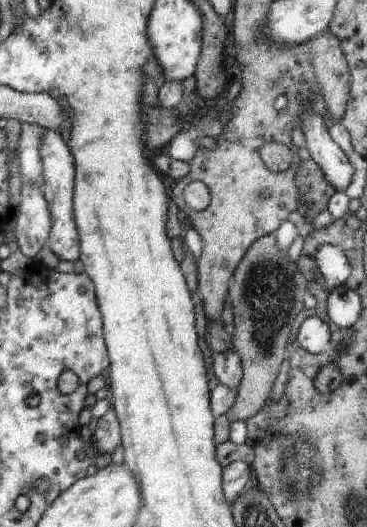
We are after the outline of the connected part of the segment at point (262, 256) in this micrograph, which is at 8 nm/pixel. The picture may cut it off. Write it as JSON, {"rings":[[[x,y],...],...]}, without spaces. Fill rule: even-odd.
{"rings":[[[275,233],[255,240],[234,271],[228,289],[228,301],[233,306],[235,317],[231,336],[232,346],[241,358],[243,370],[233,407],[215,420],[214,440],[217,445],[229,440],[231,421],[244,422],[268,405],[280,366],[287,356],[291,323],[303,311],[307,284],[307,279],[298,270],[297,262],[291,262],[288,254],[277,248]]]}

